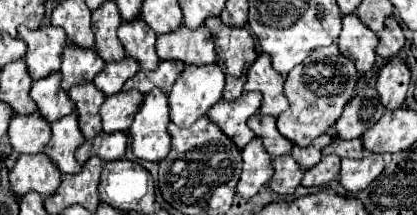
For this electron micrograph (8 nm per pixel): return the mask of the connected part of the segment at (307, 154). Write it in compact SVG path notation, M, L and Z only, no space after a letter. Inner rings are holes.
M322 135L318 139L314 139L312 145L308 145L308 147L292 147L292 157L302 165L302 169L310 169L318 163L322 147L326 147L330 141L332 141L330 135Z

